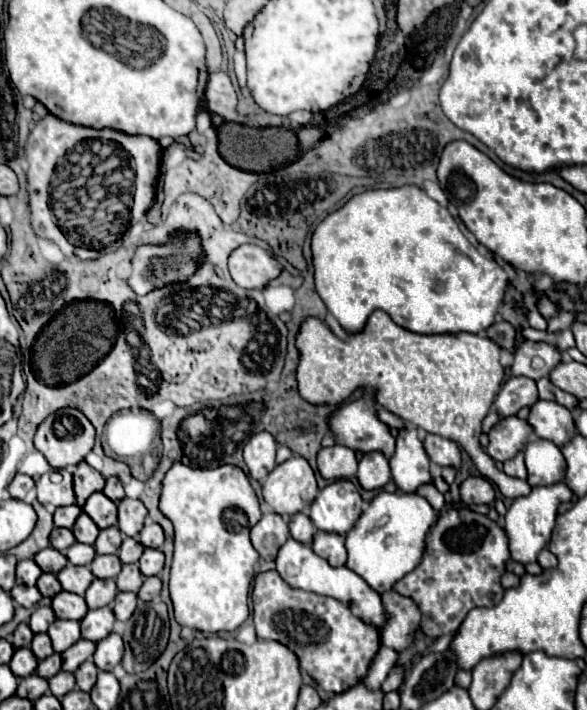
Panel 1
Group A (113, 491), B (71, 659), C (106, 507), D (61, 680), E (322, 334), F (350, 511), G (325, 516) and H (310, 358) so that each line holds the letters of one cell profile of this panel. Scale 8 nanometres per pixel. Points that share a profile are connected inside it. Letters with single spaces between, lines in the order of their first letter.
A
B
C
D
E H
F G

